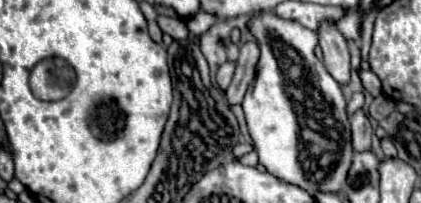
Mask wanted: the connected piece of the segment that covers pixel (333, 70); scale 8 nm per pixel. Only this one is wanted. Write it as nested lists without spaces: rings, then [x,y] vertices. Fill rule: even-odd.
[[[322,21],[316,27],[318,47],[322,49],[322,63],[328,73],[338,83],[348,83],[350,79],[350,53],[344,35],[338,31],[336,21]]]

